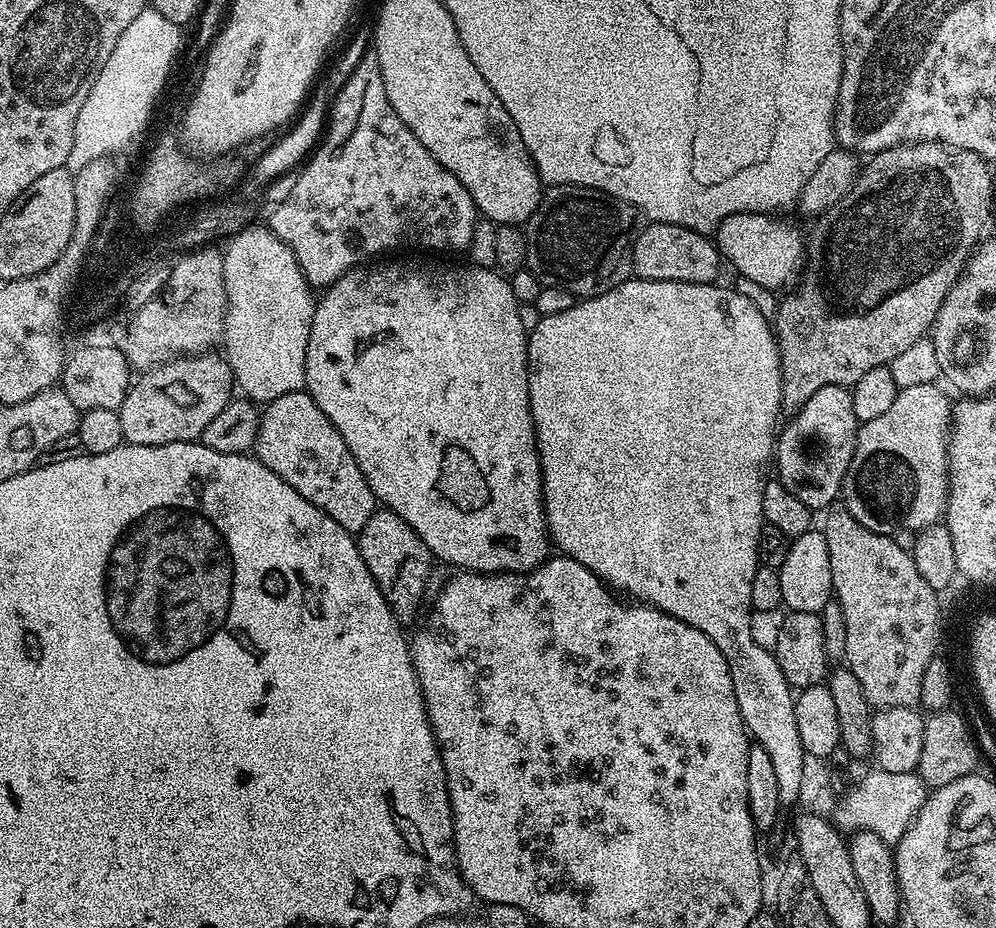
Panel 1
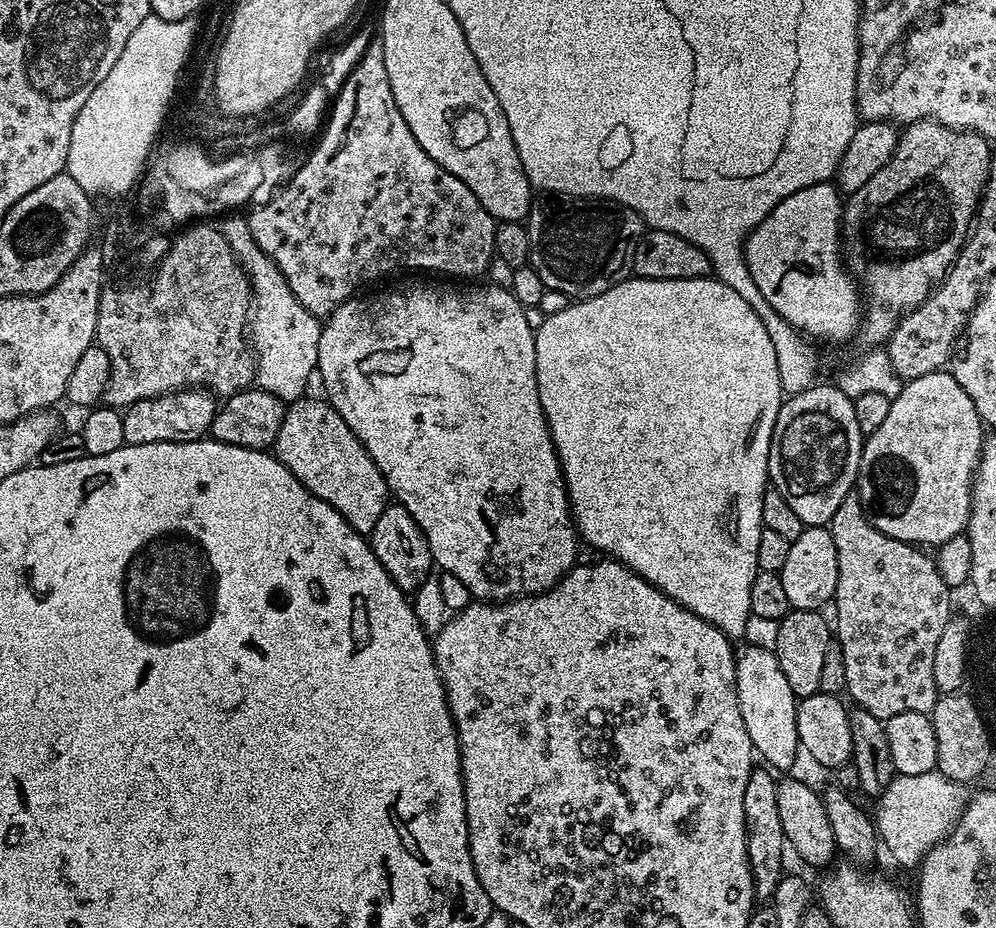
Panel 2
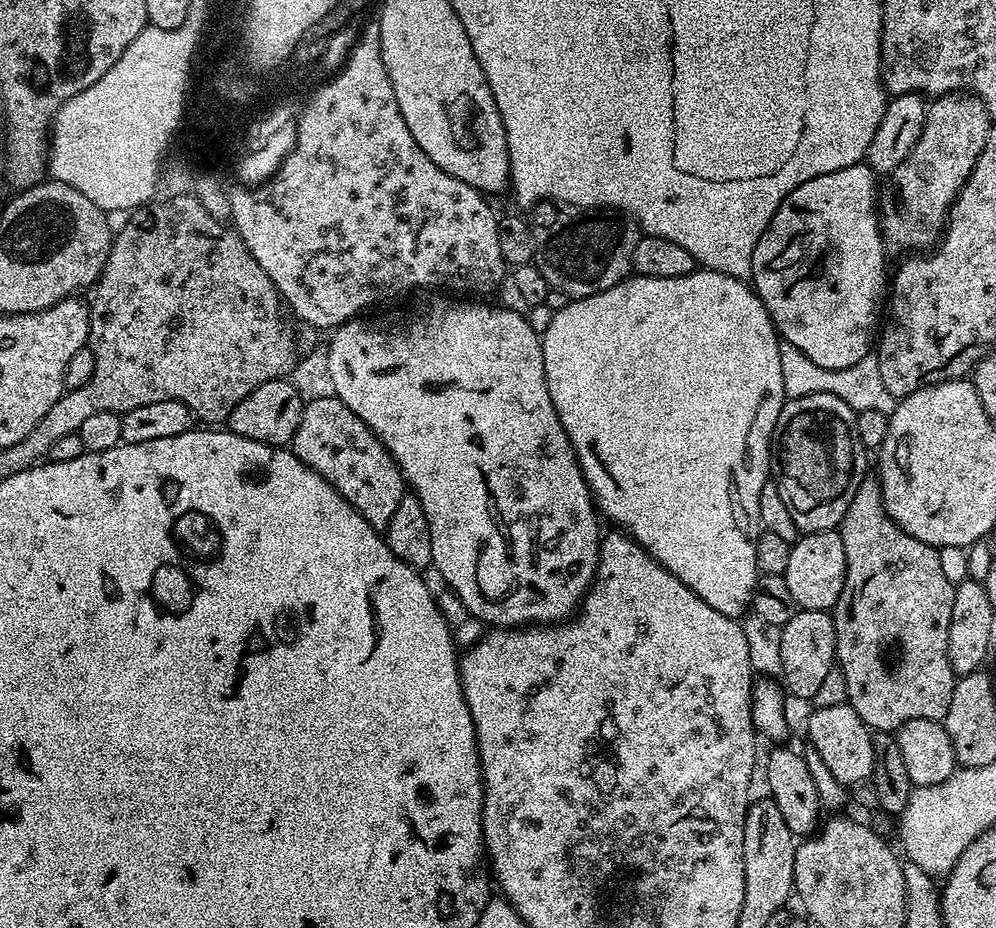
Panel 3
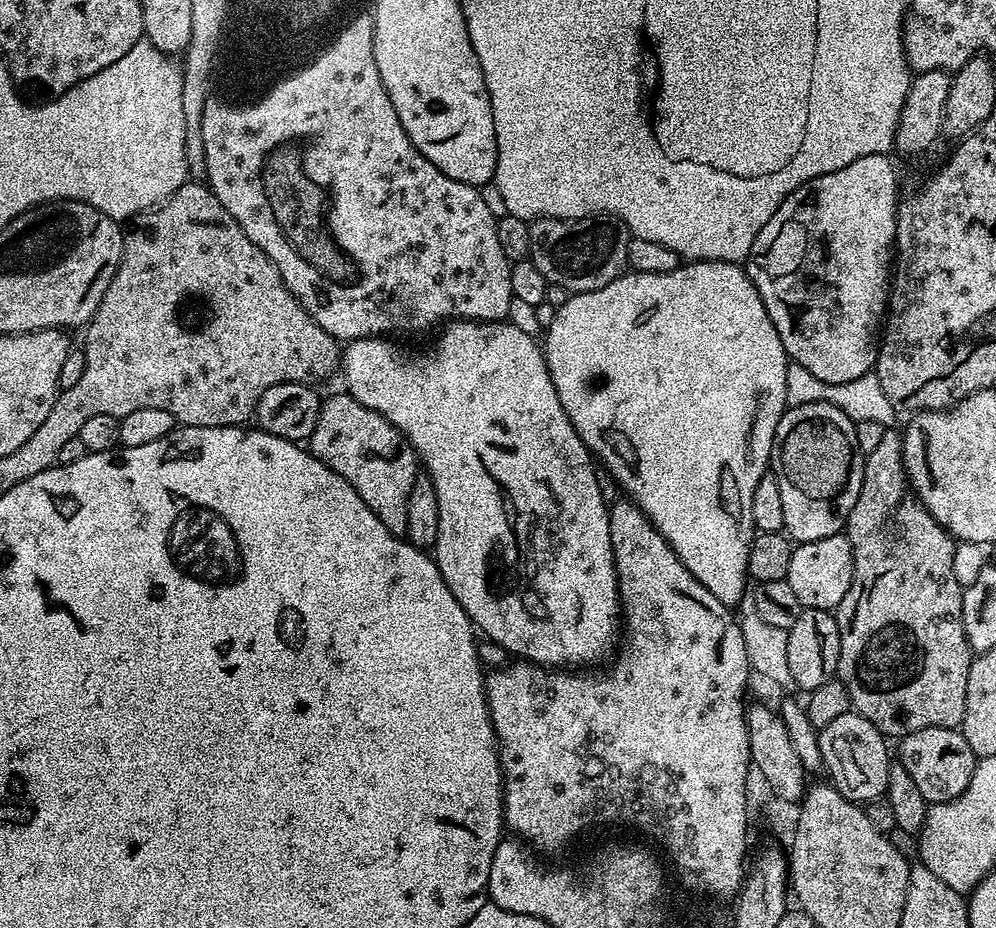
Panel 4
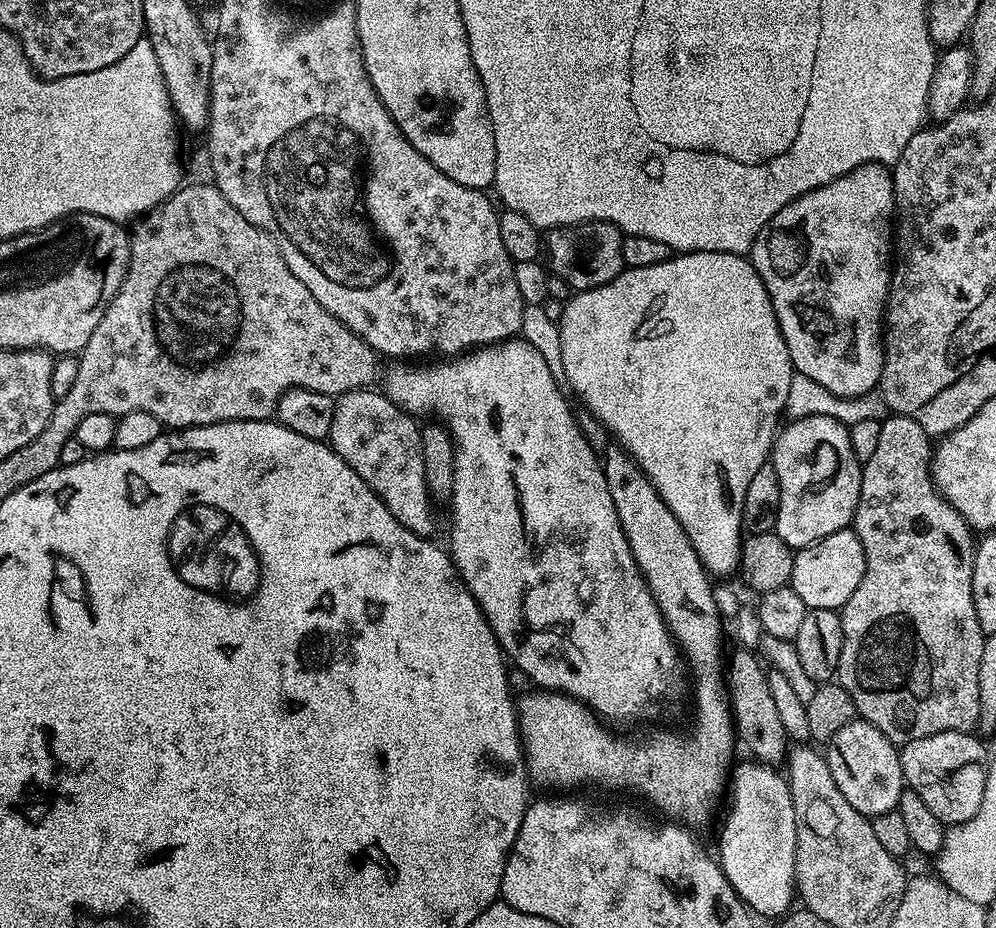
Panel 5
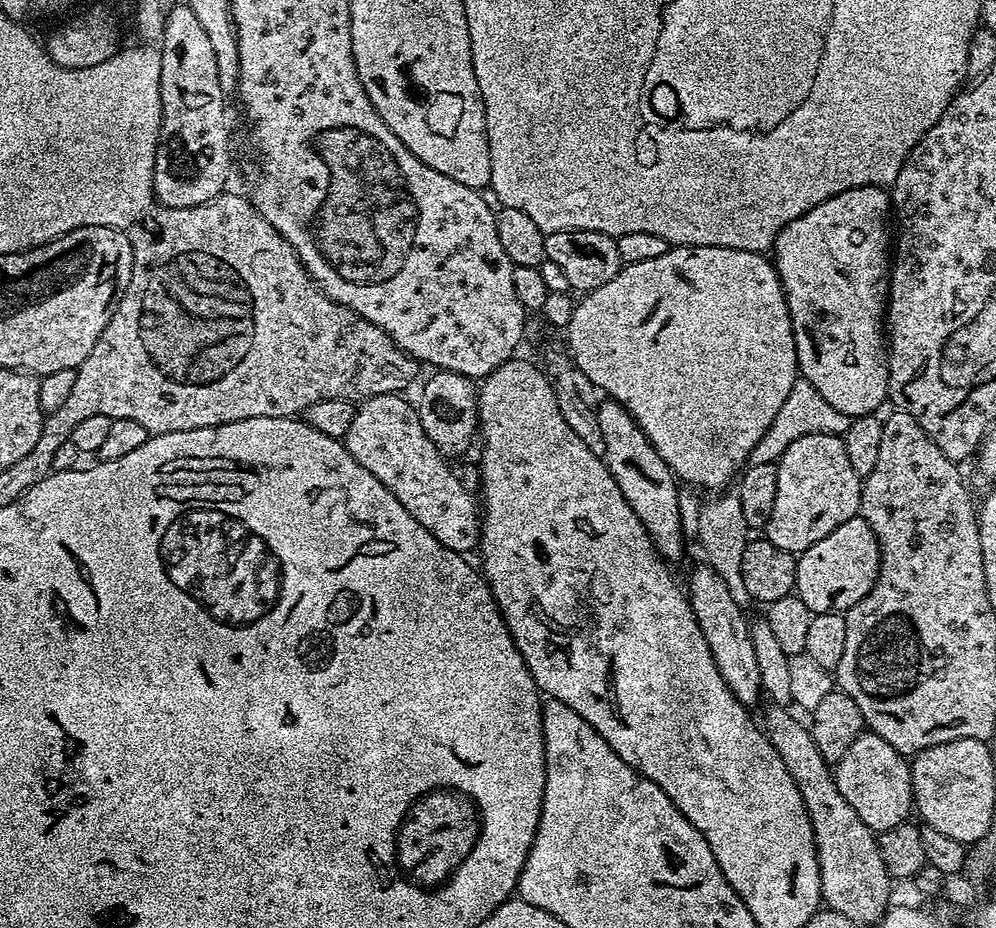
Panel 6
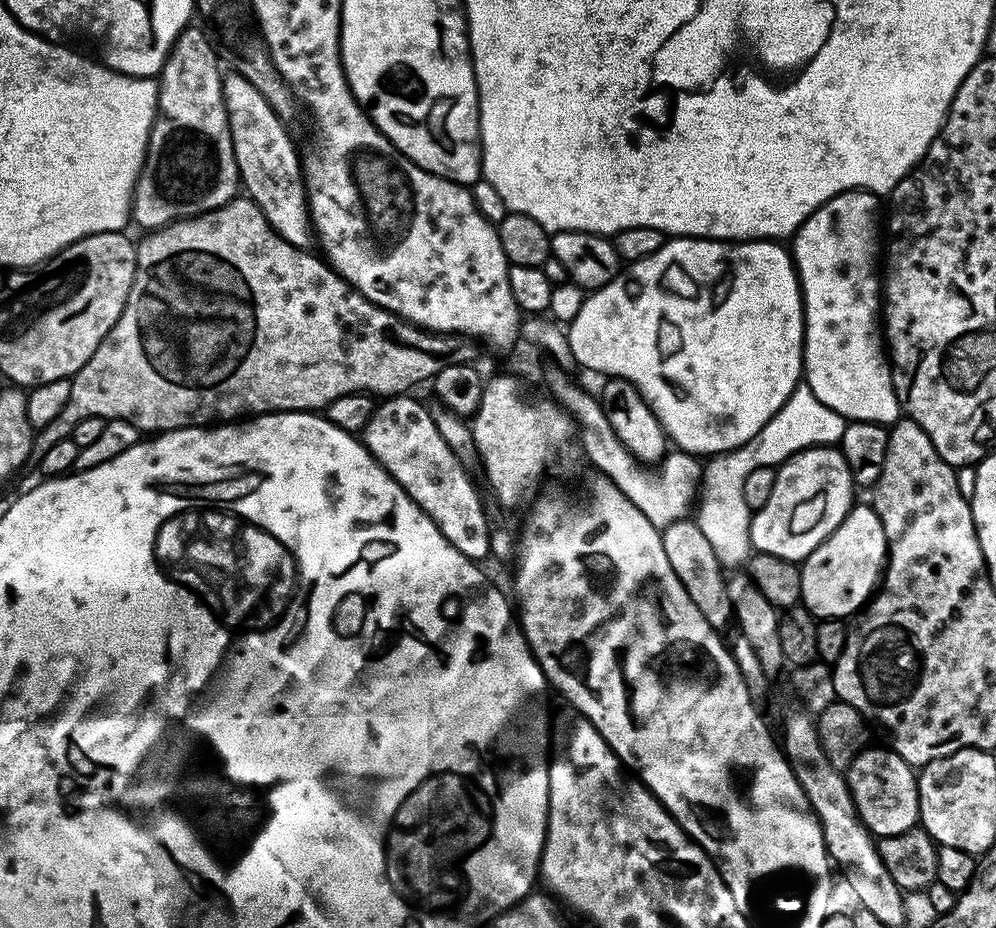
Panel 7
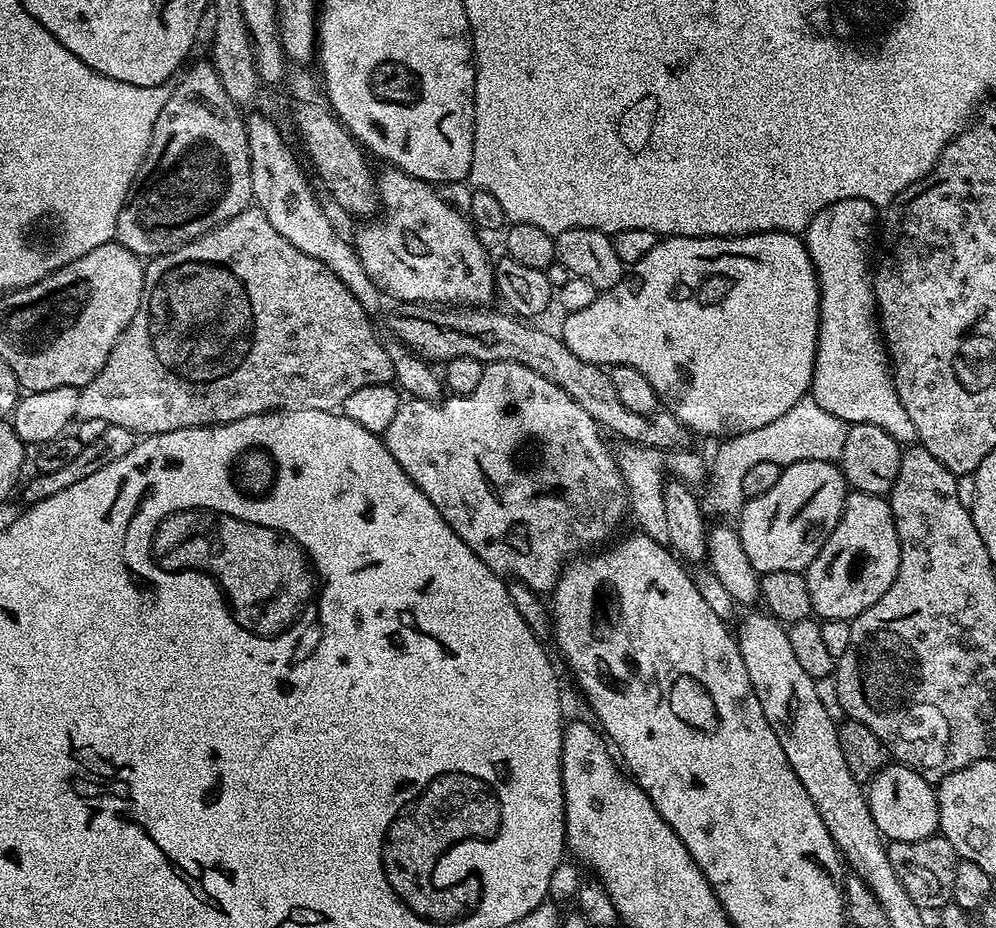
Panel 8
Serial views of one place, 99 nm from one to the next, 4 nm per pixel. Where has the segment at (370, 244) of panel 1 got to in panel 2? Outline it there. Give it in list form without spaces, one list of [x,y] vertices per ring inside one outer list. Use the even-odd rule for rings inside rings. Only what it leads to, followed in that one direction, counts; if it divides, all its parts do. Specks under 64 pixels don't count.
[[[379,38],[369,42],[361,60],[354,65],[340,92],[331,101],[326,123],[319,136],[320,141],[317,142],[316,149],[305,158],[304,165],[297,172],[295,170],[291,173],[287,181],[289,184],[273,200],[258,205],[246,216],[250,234],[254,234],[254,242],[275,262],[278,270],[282,270],[290,290],[294,290],[294,298],[298,298],[298,302],[302,302],[302,306],[306,306],[310,314],[318,318],[327,318],[342,302],[357,295],[363,289],[360,288],[363,284],[368,284],[371,280],[386,275],[387,272],[396,272],[399,268],[425,268],[428,272],[445,272],[448,275],[445,277],[448,278],[480,278],[487,273],[496,250],[498,221],[485,210],[482,202],[478,202],[478,198],[474,198],[474,190],[470,190],[466,182],[454,178],[450,170],[442,170],[442,166],[438,166],[438,162],[434,162],[434,158],[430,158],[430,154],[426,154],[422,146],[418,146],[418,138],[410,134],[410,126],[406,126],[406,118],[402,118],[402,110],[398,110],[398,102],[394,102],[394,93],[390,91],[390,78],[386,78],[386,54],[382,50]]]

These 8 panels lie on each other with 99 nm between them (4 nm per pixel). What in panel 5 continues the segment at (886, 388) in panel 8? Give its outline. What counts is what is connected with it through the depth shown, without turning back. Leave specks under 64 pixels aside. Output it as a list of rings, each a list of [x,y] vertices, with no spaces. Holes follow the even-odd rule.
[[[863,164],[850,170],[842,178],[834,178],[821,188],[810,190],[794,202],[782,206],[774,218],[758,234],[754,242],[750,259],[754,270],[758,270],[758,278],[766,286],[766,294],[770,294],[770,302],[774,306],[774,314],[778,318],[778,326],[782,330],[782,338],[786,342],[786,350],[792,359],[792,367],[797,373],[806,378],[814,378],[818,386],[826,386],[830,394],[839,396],[866,396],[879,385],[882,366],[884,365],[884,342],[882,339],[882,325],[886,320],[886,305],[888,289],[890,287],[890,249],[894,244],[894,209],[896,199],[892,189],[892,174],[885,165]]]

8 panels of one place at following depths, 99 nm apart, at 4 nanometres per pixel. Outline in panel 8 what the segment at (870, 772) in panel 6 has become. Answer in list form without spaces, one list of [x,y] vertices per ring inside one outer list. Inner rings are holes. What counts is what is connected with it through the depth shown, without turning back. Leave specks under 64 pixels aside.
[[[899,762],[889,763],[877,776],[873,776],[866,784],[866,795],[870,814],[874,818],[874,826],[878,826],[881,836],[885,841],[891,842],[918,842],[937,835],[940,819],[938,818],[938,802],[936,801],[936,789],[930,783],[929,777],[921,774],[917,769],[910,768]]]

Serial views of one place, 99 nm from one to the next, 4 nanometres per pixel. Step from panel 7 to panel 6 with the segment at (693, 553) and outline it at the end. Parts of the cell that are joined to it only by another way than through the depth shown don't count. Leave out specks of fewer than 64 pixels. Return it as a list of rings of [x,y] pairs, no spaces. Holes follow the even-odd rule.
[[[700,562],[700,565],[689,574],[686,595],[698,626],[702,630],[702,638],[706,638],[710,654],[714,654],[718,674],[722,674],[730,694],[743,706],[758,703],[762,700],[758,662],[754,659],[750,620],[749,617],[744,617],[744,612],[740,609],[741,601],[731,596],[726,582],[718,578],[718,574],[707,562]]]

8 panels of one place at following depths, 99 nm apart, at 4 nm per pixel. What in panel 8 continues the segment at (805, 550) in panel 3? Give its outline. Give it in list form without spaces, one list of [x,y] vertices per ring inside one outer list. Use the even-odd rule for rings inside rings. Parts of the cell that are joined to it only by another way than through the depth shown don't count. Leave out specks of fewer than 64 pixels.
[[[849,491],[844,498],[844,512],[840,515],[840,520],[826,538],[826,542],[820,548],[820,553],[809,562],[806,569],[813,613],[821,621],[847,620],[851,622],[855,620],[858,614],[874,606],[874,602],[878,602],[878,598],[882,598],[882,594],[890,590],[898,574],[899,561],[898,530],[887,499],[865,492]]]

